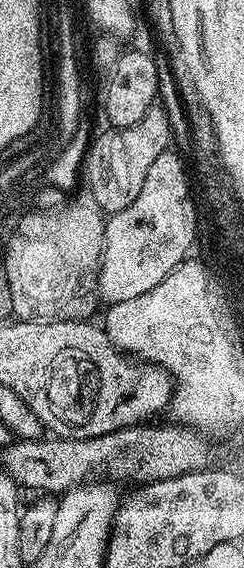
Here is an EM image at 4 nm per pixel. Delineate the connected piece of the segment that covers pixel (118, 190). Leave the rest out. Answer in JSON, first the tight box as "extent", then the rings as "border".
{"extent":[81,106,172,214],"border":[[[156,106],[149,110],[149,114],[145,114],[145,118],[141,118],[141,122],[133,122],[133,126],[124,128],[108,127],[106,131],[96,140],[94,138],[90,141],[81,164],[81,172],[84,177],[87,175],[87,184],[91,187],[88,188],[89,194],[97,198],[97,206],[101,206],[104,213],[114,214],[125,210],[125,206],[129,206],[137,198],[137,194],[141,194],[141,186],[145,186],[149,166],[153,166],[154,160],[172,147],[171,116],[162,106]]]}

